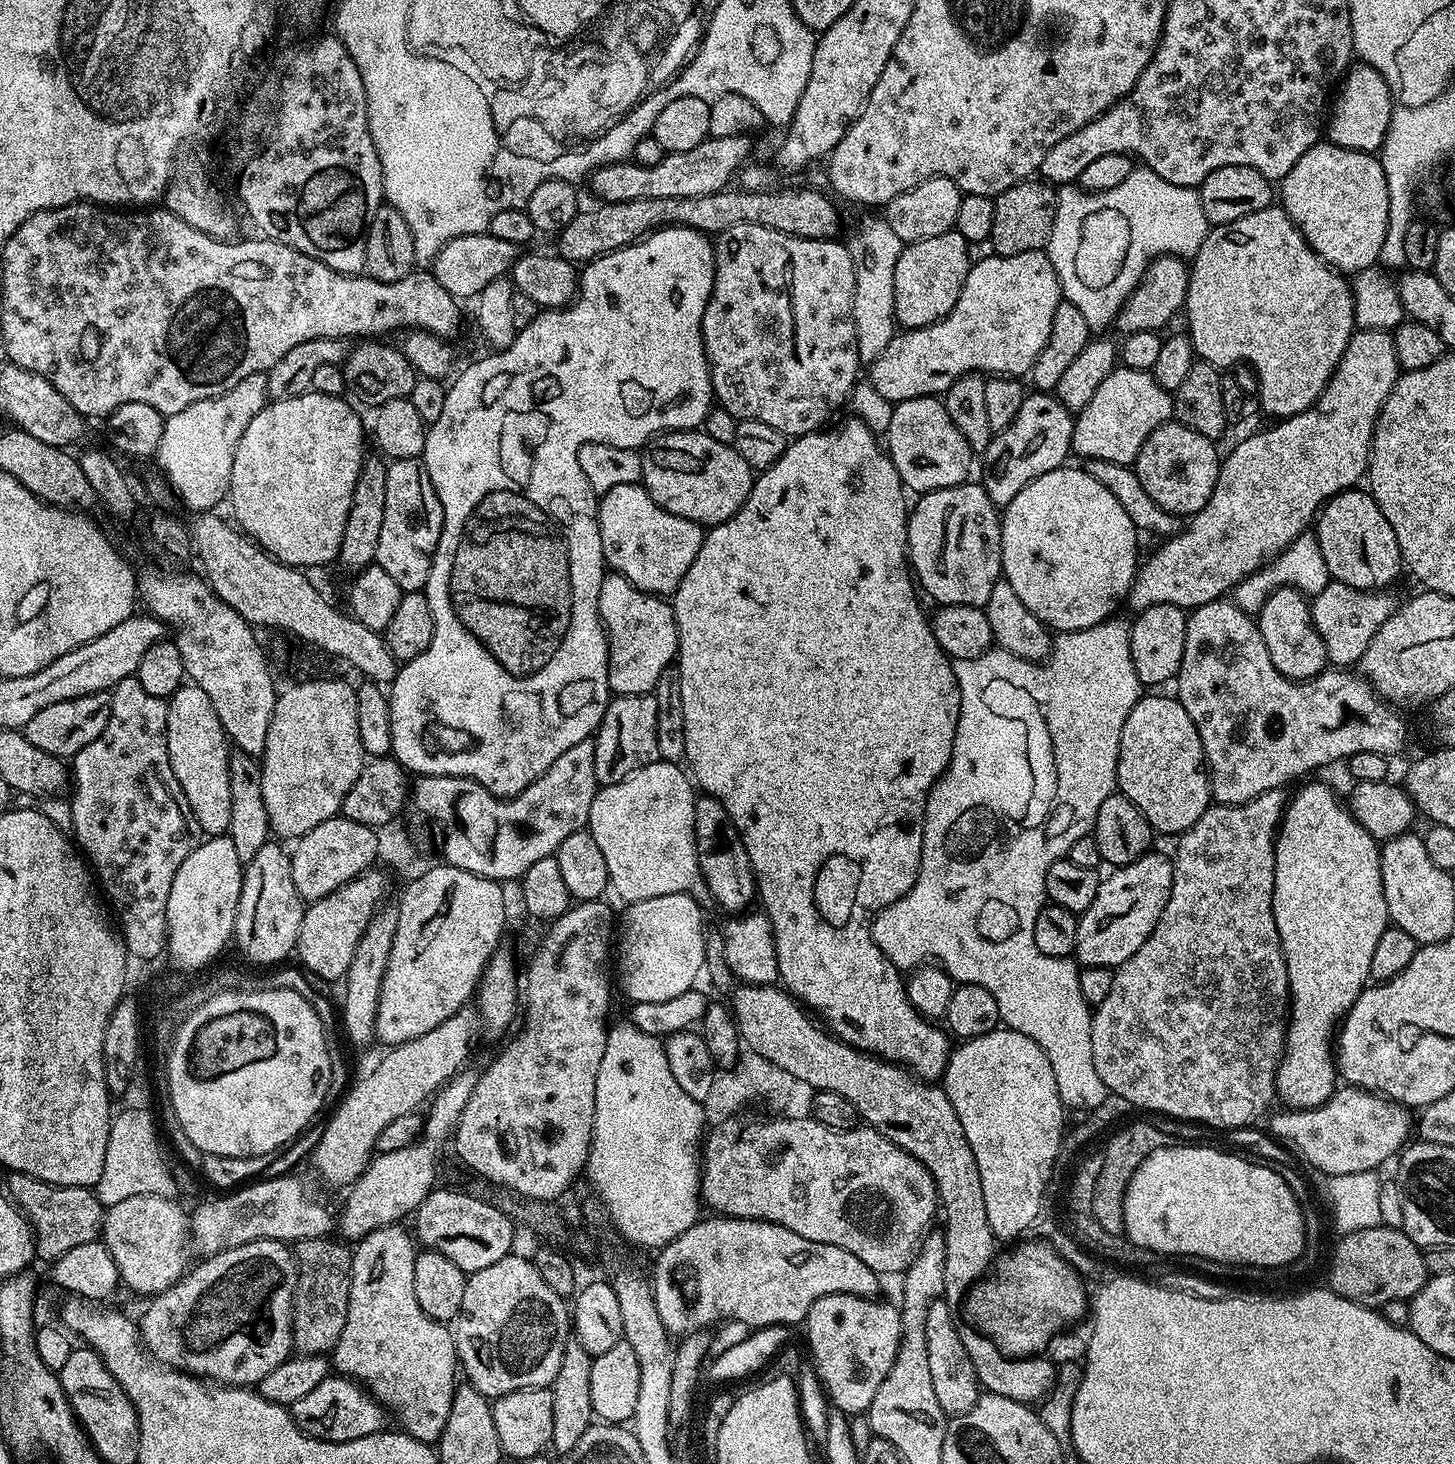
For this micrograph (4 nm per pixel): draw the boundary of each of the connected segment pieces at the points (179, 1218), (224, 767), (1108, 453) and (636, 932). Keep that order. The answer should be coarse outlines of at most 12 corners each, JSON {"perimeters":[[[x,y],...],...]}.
{"perimeters":[[[175,1199],[107,1205],[102,1243],[126,1289],[151,1298],[190,1267]],[[185,683],[168,700],[174,778],[205,837],[230,826],[230,741]],[[1117,366],[1075,413],[1072,452],[1131,465],[1173,419],[1151,372]],[[700,900],[629,903],[620,980],[632,1002],[686,994],[704,968]]]}

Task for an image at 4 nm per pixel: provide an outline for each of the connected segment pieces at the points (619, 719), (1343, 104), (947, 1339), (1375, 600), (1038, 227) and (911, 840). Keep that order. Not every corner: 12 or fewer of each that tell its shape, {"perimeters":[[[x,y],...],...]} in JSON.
{"perimeters":[[[613,695],[594,733],[597,785],[660,760],[658,702]],[[1353,63],[1326,116],[1327,143],[1379,153],[1392,91]],[[943,1298],[926,1314],[930,1383],[949,1418],[982,1395]],[[1330,582],[1312,621],[1329,663],[1359,663],[1398,602]],[[1029,178],[995,197],[991,251],[1041,251],[1057,189]],[[866,422],[795,437],[670,597],[684,760],[779,983],[921,1080],[872,922],[960,687]]]}

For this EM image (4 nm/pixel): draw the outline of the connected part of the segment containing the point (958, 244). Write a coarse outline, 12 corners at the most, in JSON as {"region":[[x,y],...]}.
{"region":[[950,231],[905,243],[894,266],[901,329],[950,314],[970,245]]}

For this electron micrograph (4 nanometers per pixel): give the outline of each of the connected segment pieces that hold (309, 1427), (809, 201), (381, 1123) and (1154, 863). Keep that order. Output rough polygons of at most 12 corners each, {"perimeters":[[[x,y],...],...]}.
{"perimeters":[[[330,1374],[290,1405],[306,1435],[366,1438],[384,1406],[355,1380]],[[816,188],[725,190],[585,207],[555,251],[580,266],[665,226],[766,226],[834,240]],[[465,1006],[388,1053],[345,1091],[310,1157],[347,1189],[382,1130],[469,1063]],[[1172,861],[1113,867],[1079,913],[1074,956],[1115,970],[1150,938]]]}

